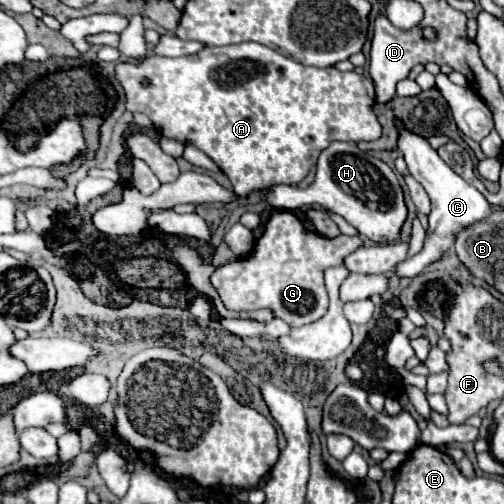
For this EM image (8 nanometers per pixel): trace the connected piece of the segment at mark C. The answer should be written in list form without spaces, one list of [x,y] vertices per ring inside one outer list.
[[[400,132],[398,150],[404,154],[410,174],[424,186],[424,190],[428,192],[430,202],[432,202],[432,212],[430,212],[430,218],[428,218],[428,232],[426,232],[424,248],[418,254],[406,258],[400,264],[396,264],[396,268],[394,268],[394,276],[398,276],[398,278],[414,278],[416,274],[420,274],[430,264],[442,260],[446,256],[446,252],[454,246],[456,236],[462,230],[470,228],[472,224],[476,224],[480,220],[486,220],[494,210],[488,204],[488,200],[472,184],[468,184],[464,178],[460,178],[438,156],[438,152],[428,144],[428,140],[424,140],[422,136],[412,136],[412,132]]]

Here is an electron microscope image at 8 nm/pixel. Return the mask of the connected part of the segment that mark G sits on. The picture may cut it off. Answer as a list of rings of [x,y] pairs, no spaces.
[[[274,212],[264,234],[256,240],[254,252],[244,260],[215,270],[212,284],[228,310],[272,308],[274,316],[290,326],[304,326],[322,318],[328,310],[324,270],[342,264],[344,256],[358,246],[362,246],[360,238],[340,234],[336,240],[324,240],[324,236],[304,230],[302,222],[292,212]]]

